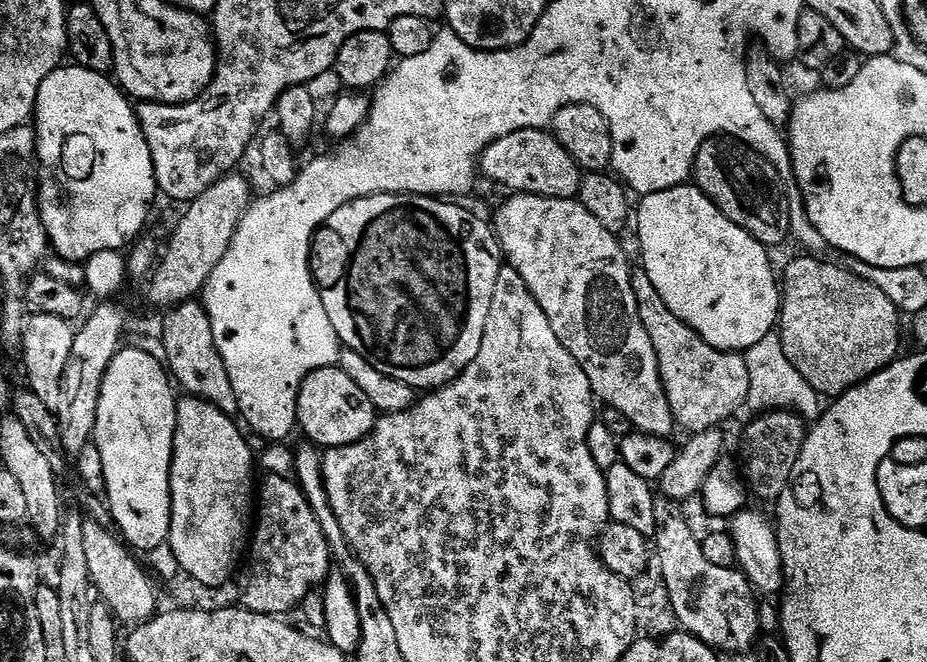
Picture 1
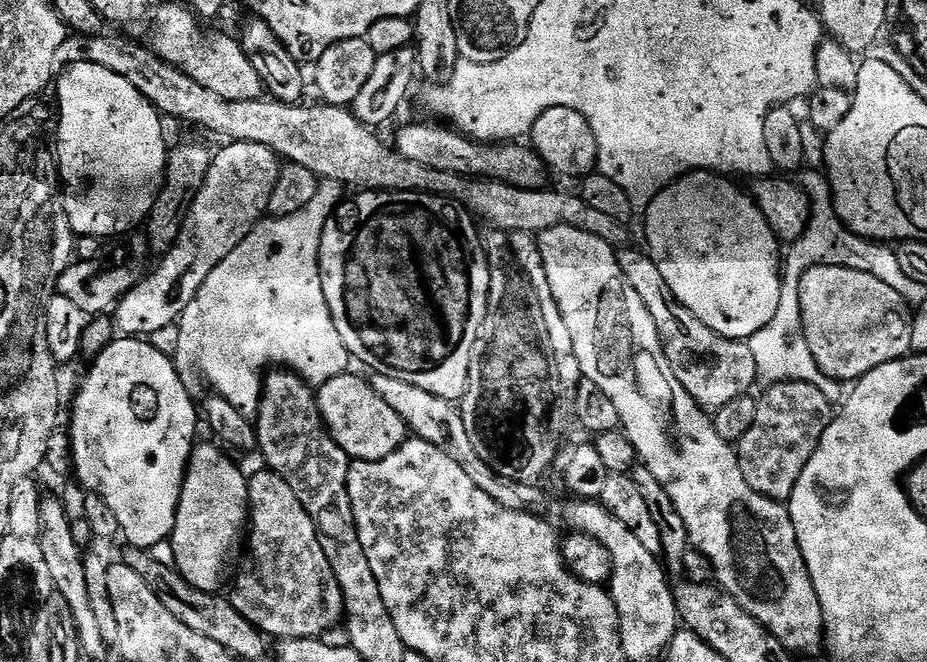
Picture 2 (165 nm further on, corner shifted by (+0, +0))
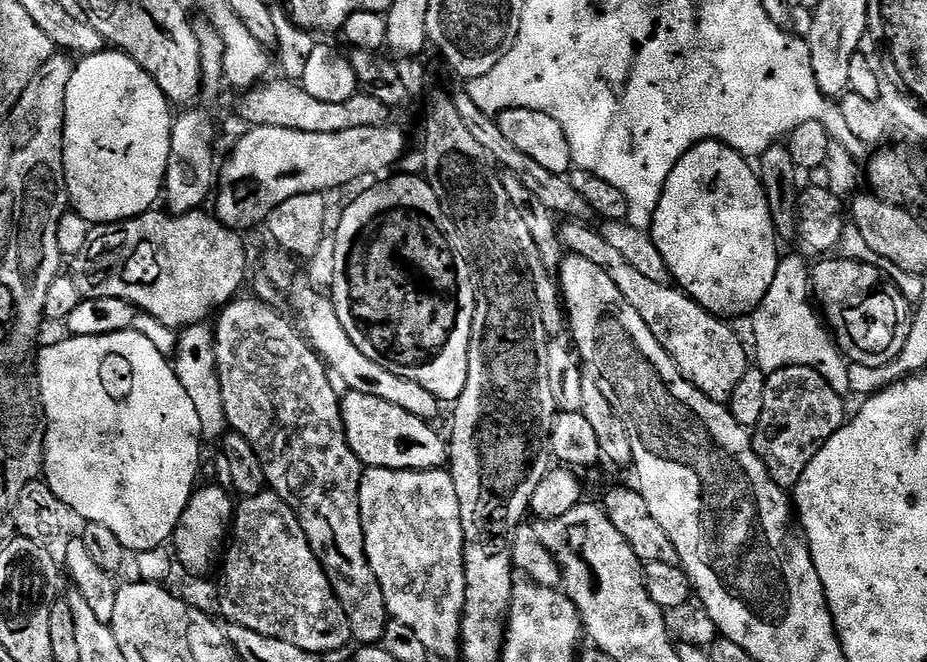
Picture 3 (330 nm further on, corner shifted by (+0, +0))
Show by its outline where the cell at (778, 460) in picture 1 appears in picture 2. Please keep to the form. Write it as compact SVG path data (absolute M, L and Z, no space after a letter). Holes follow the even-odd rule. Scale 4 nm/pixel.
M782 382L765 387L763 391L764 397L761 395L756 401L750 430L746 430L735 445L736 457L742 466L742 478L746 478L750 490L758 490L758 494L771 500L787 502L794 494L794 486L806 462L810 462L822 434L828 429L834 415L834 404L826 398L826 394L822 394L822 390L818 390L818 386L810 386L810 382Z

